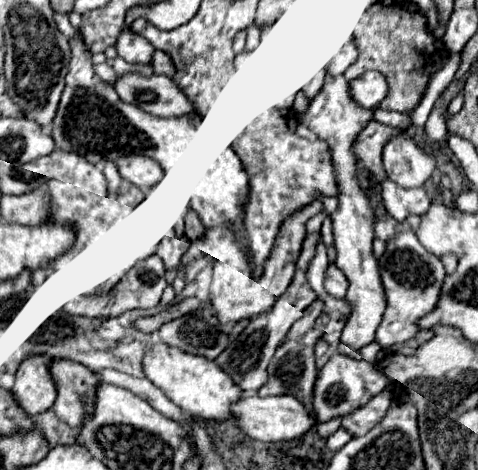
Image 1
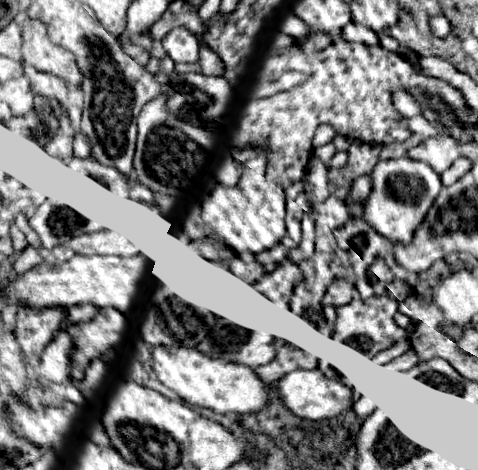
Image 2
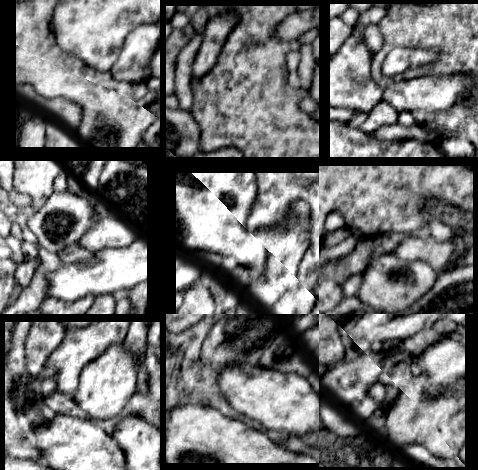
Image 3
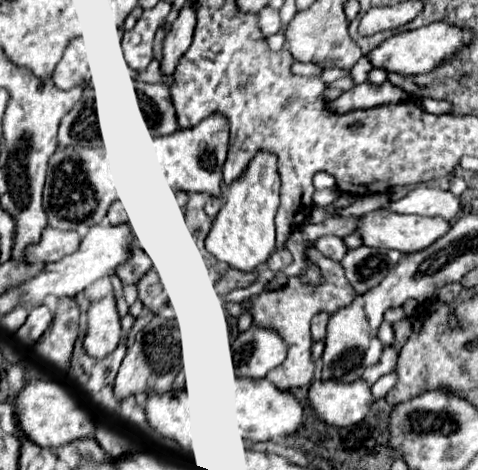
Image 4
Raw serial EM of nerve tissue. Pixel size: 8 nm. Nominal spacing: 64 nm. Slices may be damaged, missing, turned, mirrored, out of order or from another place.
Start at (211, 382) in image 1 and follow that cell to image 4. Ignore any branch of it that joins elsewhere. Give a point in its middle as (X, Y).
(247, 409)

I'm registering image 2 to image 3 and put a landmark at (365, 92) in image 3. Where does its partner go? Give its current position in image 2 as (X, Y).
(336, 5)

